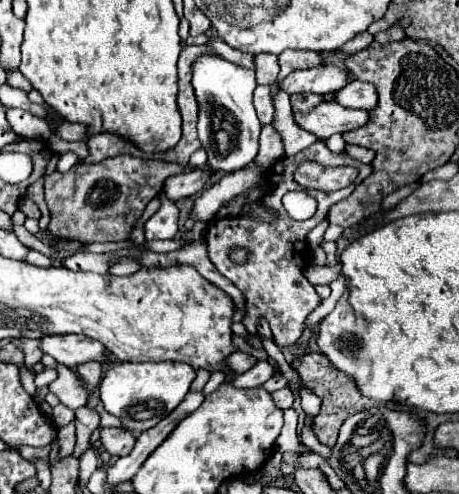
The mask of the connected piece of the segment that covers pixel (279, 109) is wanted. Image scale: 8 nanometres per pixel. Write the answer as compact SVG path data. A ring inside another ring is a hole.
M278 89L274 95L274 123L278 135L282 137L284 144L284 156L292 156L308 148L311 144L319 139L307 131L300 128L290 113L290 95L284 89Z

